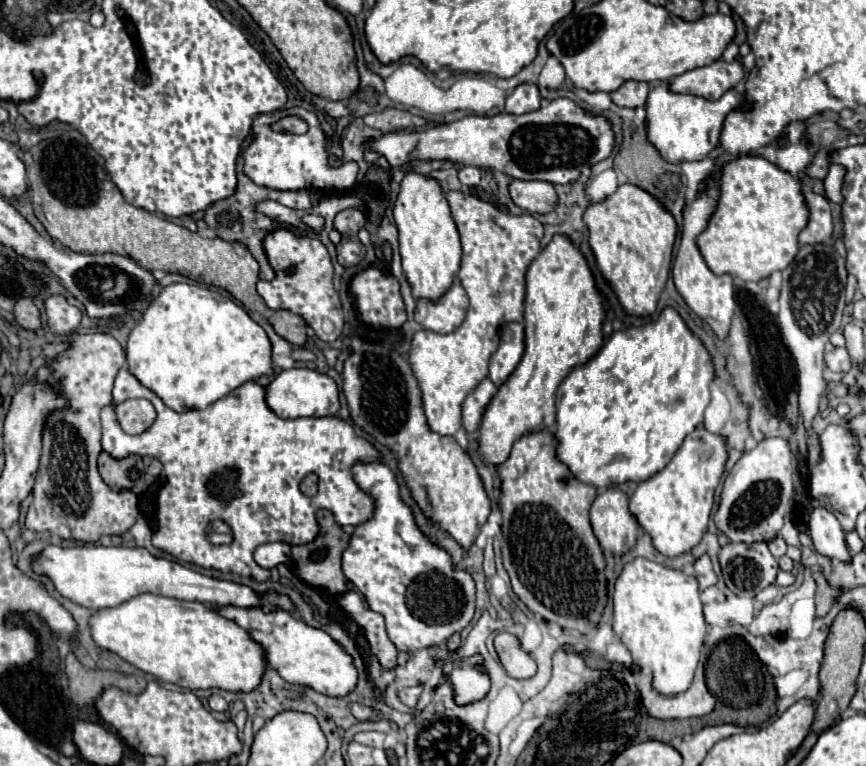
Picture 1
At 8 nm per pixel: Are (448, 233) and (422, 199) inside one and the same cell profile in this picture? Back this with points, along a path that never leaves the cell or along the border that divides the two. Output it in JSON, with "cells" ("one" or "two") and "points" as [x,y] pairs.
{"cells":"one","points":[[425,205]]}

